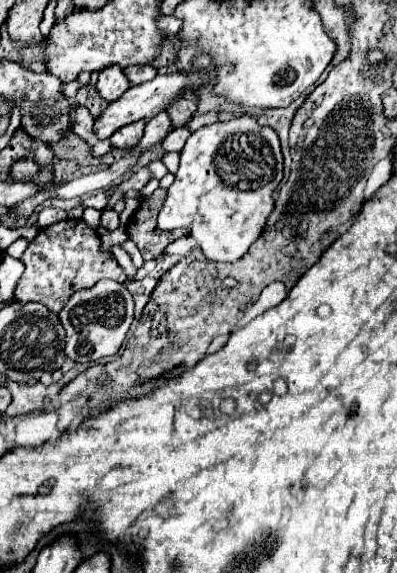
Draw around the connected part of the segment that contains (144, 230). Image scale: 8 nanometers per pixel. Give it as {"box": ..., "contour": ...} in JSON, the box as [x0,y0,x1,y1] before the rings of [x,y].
{"box":[126,188,186,260],"contour":[[[156,188],[148,198],[142,198],[138,210],[126,224],[126,232],[136,242],[144,260],[156,260],[170,242],[174,242],[186,234],[186,228],[166,232],[156,226],[156,216],[158,216],[164,200],[166,200],[166,190]]]}

